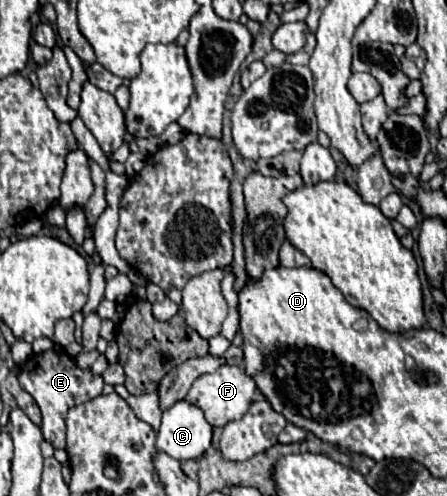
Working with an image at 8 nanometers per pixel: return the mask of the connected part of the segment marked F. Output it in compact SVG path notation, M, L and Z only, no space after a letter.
M222 365L216 373L208 373L196 379L192 389L186 395L186 401L198 405L204 411L204 417L212 427L224 427L226 423L244 417L244 413L252 405L254 391L256 391L256 383L252 381L252 377L244 373L242 367Z

